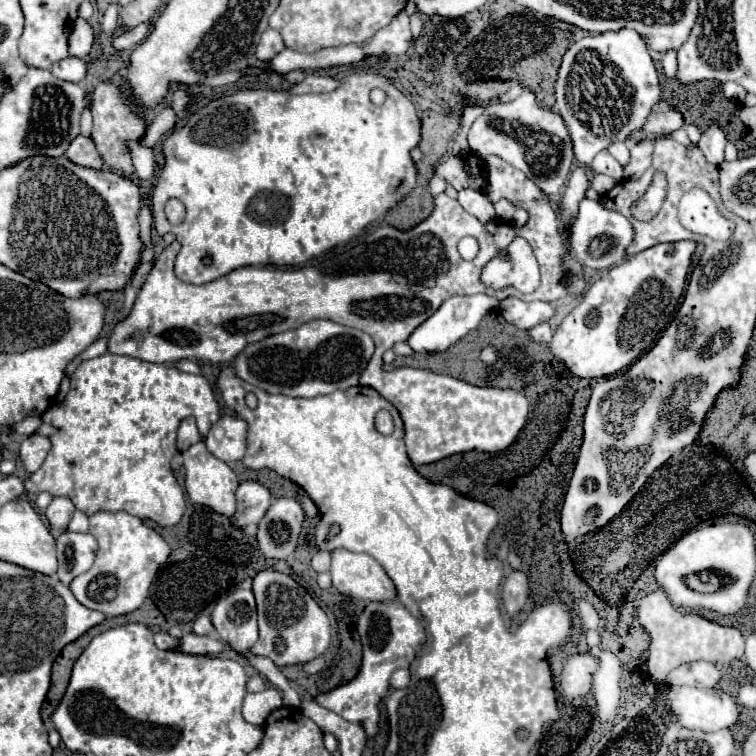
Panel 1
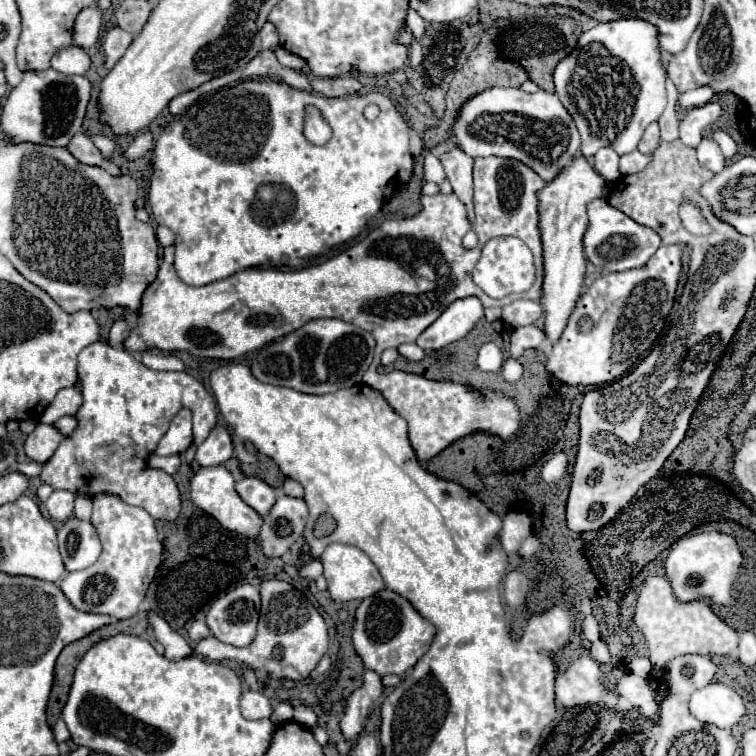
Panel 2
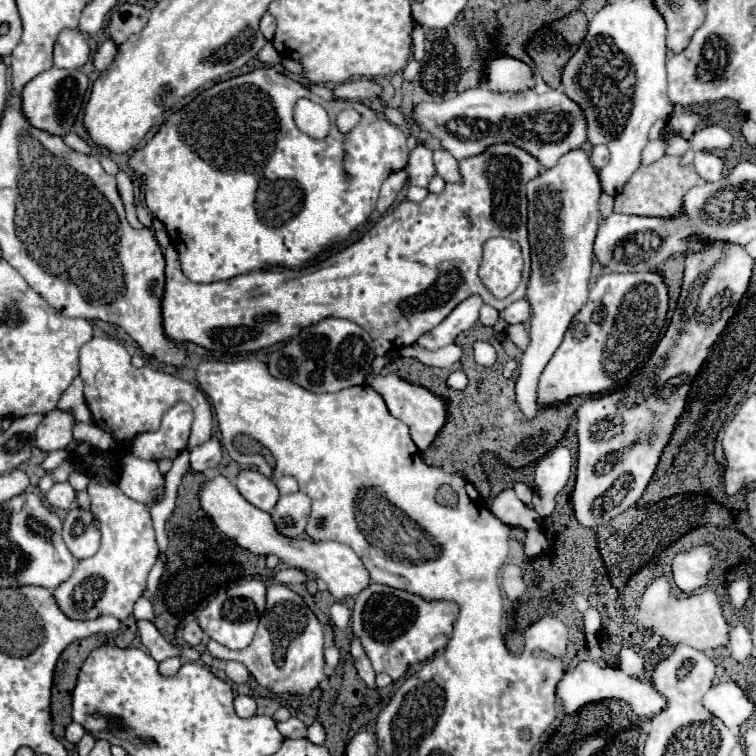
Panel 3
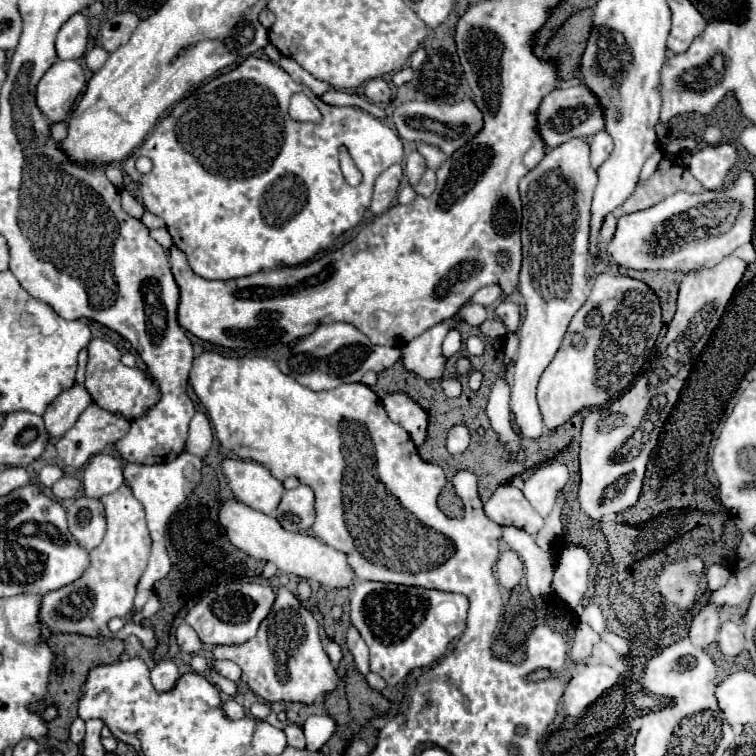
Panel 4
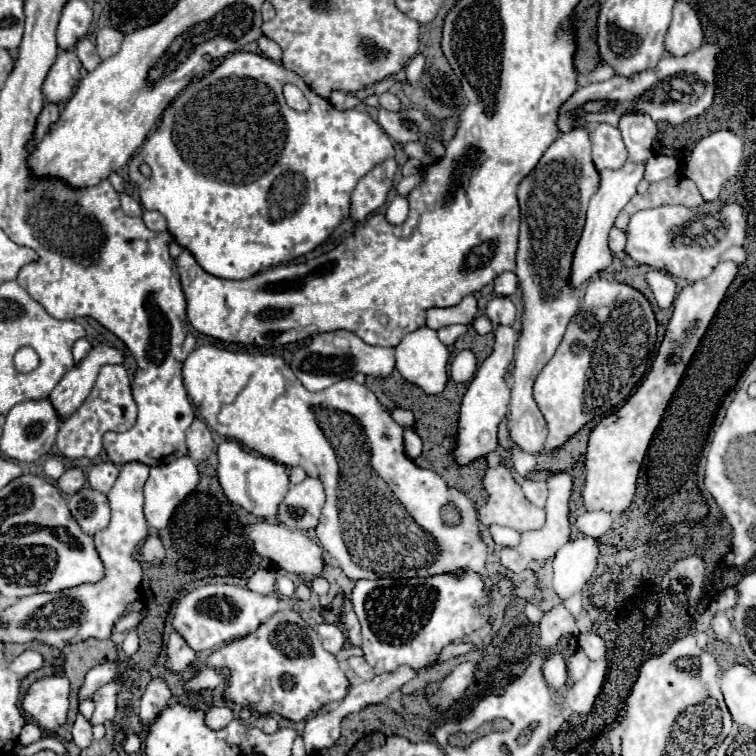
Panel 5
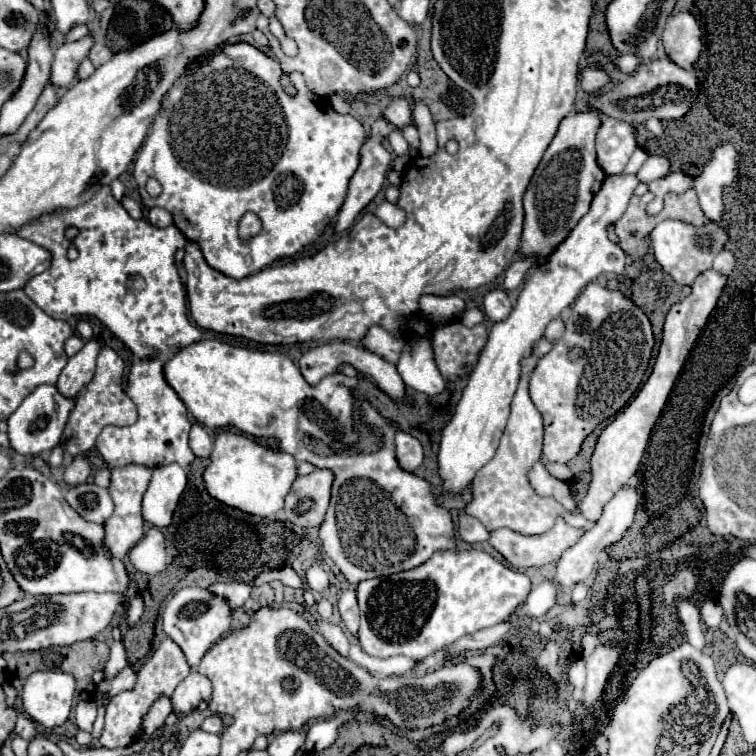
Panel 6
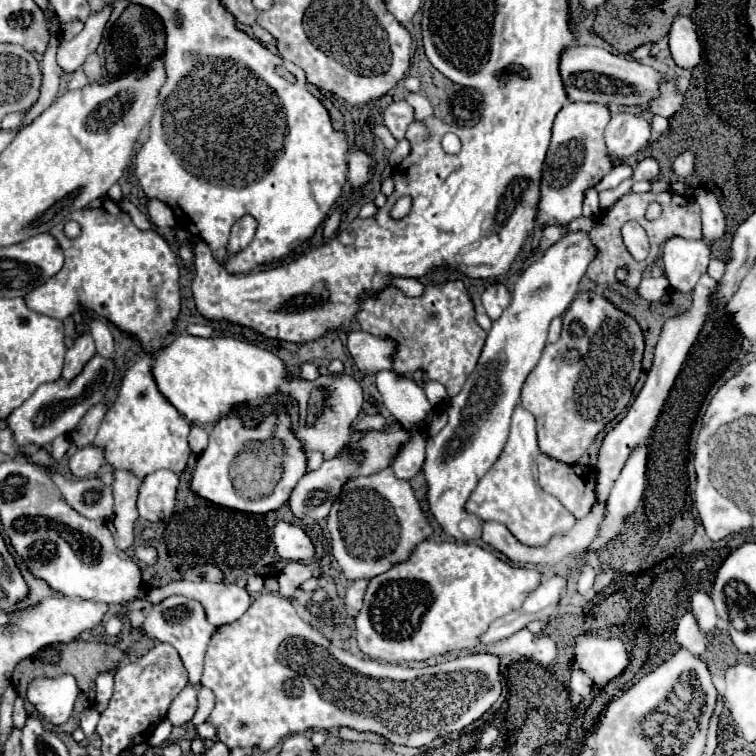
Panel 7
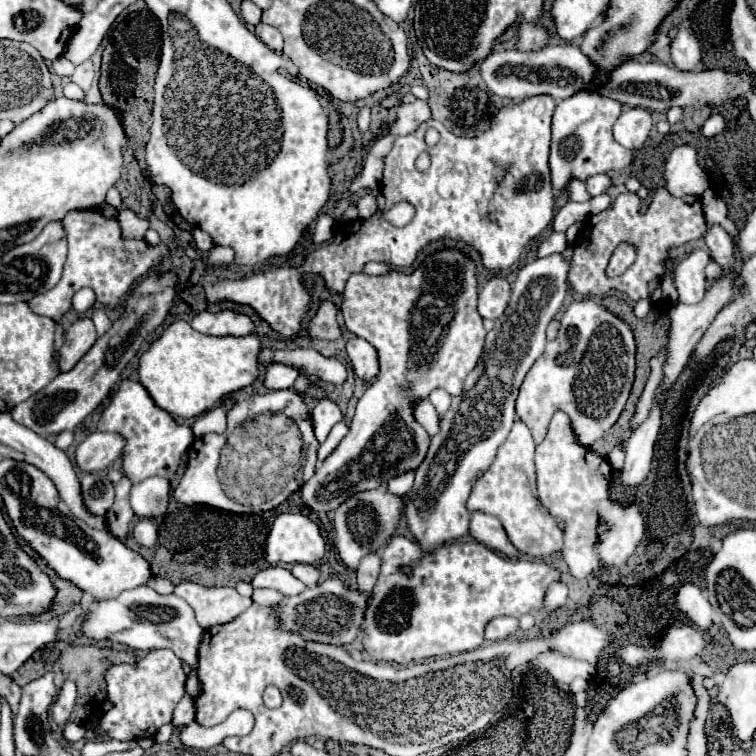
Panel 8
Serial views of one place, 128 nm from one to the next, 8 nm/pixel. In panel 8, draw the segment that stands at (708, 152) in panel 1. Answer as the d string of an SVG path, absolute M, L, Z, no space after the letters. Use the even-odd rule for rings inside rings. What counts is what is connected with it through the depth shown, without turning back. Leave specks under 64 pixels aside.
M712 224L704 236L706 246L712 254L712 258L724 268L724 264L732 266L732 238L730 234L720 226L720 224Z

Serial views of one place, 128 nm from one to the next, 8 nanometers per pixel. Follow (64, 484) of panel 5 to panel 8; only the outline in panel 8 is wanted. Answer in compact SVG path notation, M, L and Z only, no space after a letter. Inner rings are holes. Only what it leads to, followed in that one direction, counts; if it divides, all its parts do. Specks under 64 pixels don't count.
M90 432L76 448L76 466L82 472L108 468L124 448L124 438L110 432Z

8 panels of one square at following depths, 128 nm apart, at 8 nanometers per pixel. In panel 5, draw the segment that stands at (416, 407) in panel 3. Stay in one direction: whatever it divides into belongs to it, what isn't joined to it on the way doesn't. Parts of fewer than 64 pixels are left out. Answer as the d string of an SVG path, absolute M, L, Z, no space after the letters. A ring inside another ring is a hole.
M396 406L396 408L390 412L390 416L392 416L402 428L408 428L408 430L414 428L414 414L412 414L410 410L404 410L404 408Z

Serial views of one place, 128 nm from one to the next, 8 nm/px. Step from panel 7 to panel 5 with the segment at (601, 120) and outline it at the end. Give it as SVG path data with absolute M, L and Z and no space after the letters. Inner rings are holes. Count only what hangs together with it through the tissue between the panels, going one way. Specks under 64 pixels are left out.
M582 128L556 138L536 168L520 182L518 202L522 212L516 276L520 282L524 312L516 350L516 366L510 388L510 436L526 452L538 454L546 440L546 420L534 402L532 386L540 370L554 356L570 318L578 312L578 294L570 286L574 250L584 230L590 196L598 188L598 170L590 156L590 136ZM498 448L498 452L492 452L488 458L488 472L484 476L484 488L488 490L490 498L488 502L478 510L480 512L480 522L488 528L492 524L500 524L500 526L508 526L508 528L514 528L518 532L528 532L528 530L538 530L544 526L544 520L546 520L546 512L542 508L536 508L530 500L524 498L522 494L522 488L512 480L510 476L510 470L504 468L500 464L500 458L506 456L510 458L510 452L504 450L504 448Z

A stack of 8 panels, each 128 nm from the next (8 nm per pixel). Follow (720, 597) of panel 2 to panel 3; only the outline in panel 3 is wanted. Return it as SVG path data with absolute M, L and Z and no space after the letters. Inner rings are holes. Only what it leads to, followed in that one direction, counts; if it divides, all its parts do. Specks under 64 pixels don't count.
M698 544L686 552L680 552L672 560L674 584L690 594L708 584L708 572L718 558L718 550L712 544Z

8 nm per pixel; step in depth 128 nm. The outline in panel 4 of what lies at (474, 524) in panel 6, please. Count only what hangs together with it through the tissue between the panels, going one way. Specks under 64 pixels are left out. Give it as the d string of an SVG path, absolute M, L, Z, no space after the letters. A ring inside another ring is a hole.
M504 528L504 542L512 546L522 557L528 580L528 590L532 596L548 596L552 582L552 560L550 552L542 550L528 534L516 528Z

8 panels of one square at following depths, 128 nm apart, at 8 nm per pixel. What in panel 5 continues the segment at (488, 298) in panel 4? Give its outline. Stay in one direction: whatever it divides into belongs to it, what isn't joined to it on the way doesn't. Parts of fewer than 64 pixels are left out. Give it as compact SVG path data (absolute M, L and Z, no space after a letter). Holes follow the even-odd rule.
M504 272L494 280L494 288L492 288L494 296L510 296L516 290L518 290L518 280L512 272Z

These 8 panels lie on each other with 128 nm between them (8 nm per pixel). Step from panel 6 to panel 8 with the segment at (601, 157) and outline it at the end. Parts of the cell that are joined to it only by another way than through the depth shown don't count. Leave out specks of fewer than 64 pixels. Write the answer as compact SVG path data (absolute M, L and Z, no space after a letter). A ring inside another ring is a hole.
M626 108L614 124L614 140L628 150L638 150L648 140L652 116L644 108Z

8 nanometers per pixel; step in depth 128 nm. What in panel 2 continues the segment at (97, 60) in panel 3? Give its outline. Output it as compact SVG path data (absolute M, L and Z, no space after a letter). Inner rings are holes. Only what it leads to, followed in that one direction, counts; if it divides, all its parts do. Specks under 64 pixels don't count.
M118 26L110 28L104 36L104 52L106 52L106 68L110 70L126 52L126 48L132 44L134 36Z

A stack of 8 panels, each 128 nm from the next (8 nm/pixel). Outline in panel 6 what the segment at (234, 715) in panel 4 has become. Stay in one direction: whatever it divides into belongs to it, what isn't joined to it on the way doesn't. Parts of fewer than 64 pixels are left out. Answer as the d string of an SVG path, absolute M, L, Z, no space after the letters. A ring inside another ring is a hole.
M218 714L206 716L200 728L202 728L204 732L210 732L210 734L220 734L222 728L224 728L224 724L222 724L222 716L218 716Z

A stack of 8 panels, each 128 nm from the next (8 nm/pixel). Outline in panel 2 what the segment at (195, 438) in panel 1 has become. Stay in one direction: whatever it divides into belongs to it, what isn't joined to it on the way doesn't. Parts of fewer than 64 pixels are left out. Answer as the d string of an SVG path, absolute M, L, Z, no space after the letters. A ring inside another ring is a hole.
M182 408L172 424L166 436L160 440L156 454L158 456L170 456L170 454L182 454L192 444L192 412L188 408Z

